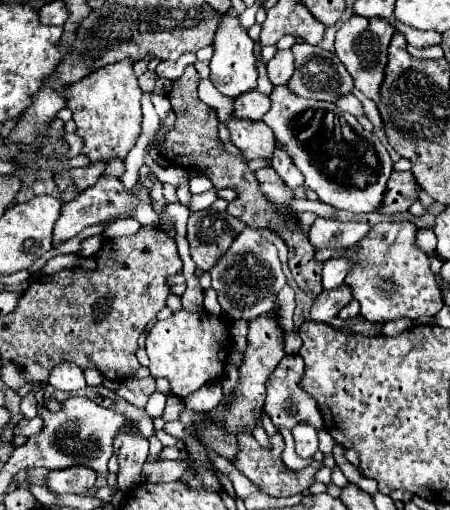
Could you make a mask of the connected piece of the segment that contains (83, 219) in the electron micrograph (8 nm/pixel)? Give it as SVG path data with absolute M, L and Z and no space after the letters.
M99 177L99 181L93 187L85 189L75 199L61 205L61 215L59 215L59 219L55 221L55 227L53 227L53 247L57 247L57 245L65 243L67 239L75 237L81 229L85 229L89 225L97 225L97 223L101 223L109 217L123 215L127 211L135 211L135 219L143 227L159 225L159 217L157 217L155 209L149 203L149 189L143 189L139 195L133 195L131 191L123 189L123 185L119 183L117 177Z

